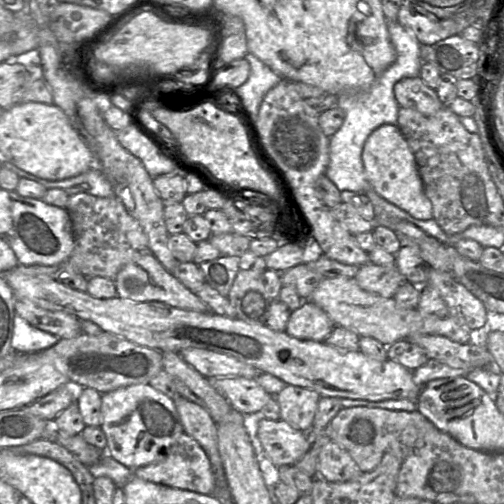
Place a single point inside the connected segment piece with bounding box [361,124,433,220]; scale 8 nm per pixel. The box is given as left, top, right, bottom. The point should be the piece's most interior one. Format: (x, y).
(390, 165)

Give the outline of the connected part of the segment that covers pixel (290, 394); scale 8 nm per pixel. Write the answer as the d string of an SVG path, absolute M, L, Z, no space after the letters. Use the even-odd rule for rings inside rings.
M286 385L275 396L280 407L281 420L303 432L312 428L320 394L312 389L295 385Z

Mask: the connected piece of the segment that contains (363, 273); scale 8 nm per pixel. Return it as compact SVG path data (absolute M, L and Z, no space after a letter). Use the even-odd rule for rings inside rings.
M371 262L360 266L354 278L363 290L385 298L393 298L398 287L405 281L396 266Z

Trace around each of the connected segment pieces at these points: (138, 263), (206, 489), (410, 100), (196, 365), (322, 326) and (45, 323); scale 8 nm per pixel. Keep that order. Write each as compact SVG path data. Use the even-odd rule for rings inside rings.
M149 251L140 254L124 265L114 280L117 295L138 302L160 301L173 307L207 312L209 308L198 295L185 287L171 272L167 271L160 261Z
M185 432L170 447L163 461L140 466L134 469L134 473L146 481L200 494L211 495L215 490L215 477L205 451L194 438Z
M420 76L400 79L393 90L400 107L413 108L424 115L433 115L444 106L436 89L427 86Z
M185 348L179 352L182 359L206 378L214 376L241 376L256 378L264 373L229 355L203 348Z
M309 300L291 311L285 332L297 339L325 341L335 324L329 316Z
M15 298L15 313L34 327L61 338L73 338L82 333L81 321L71 313L41 308L27 299Z

